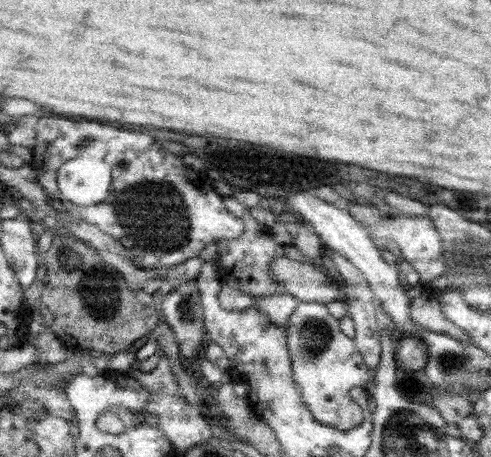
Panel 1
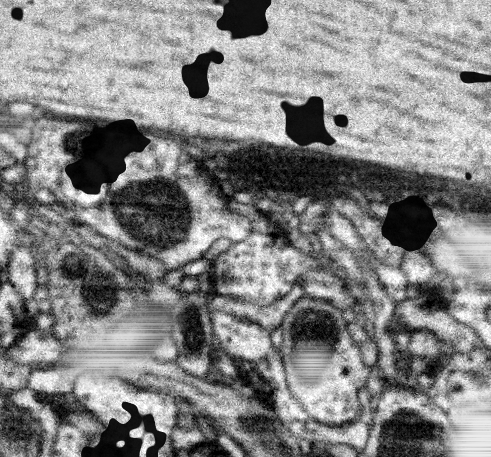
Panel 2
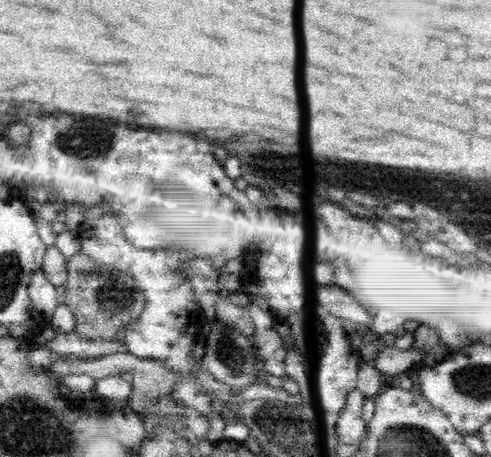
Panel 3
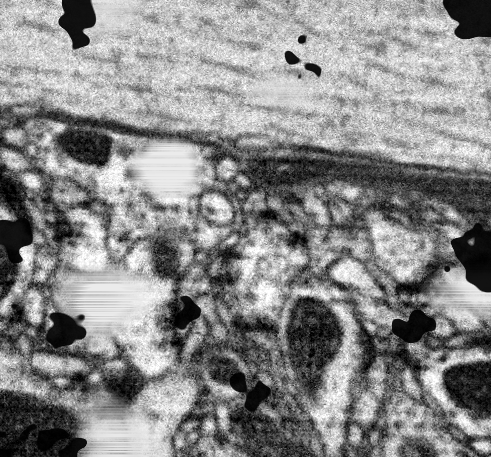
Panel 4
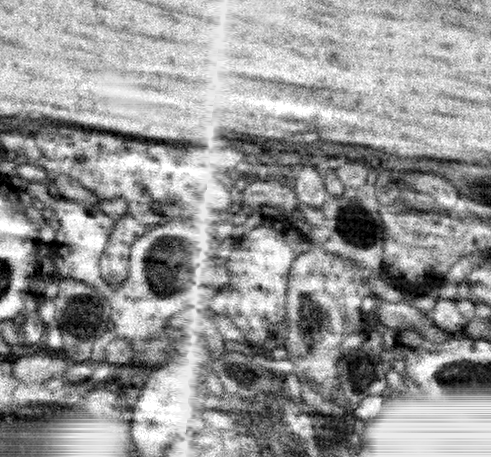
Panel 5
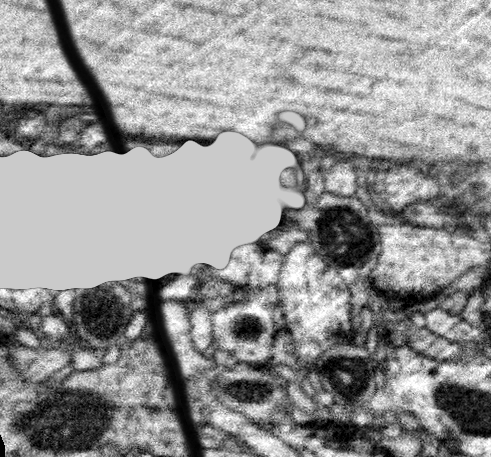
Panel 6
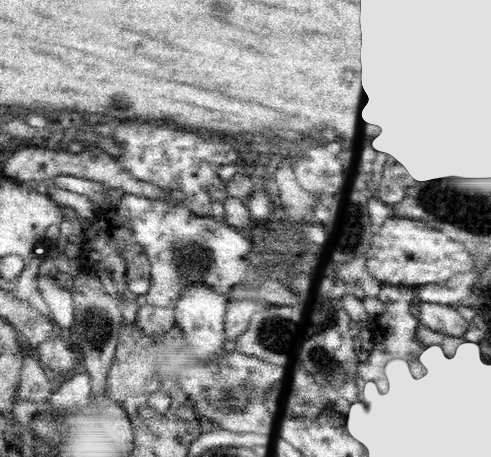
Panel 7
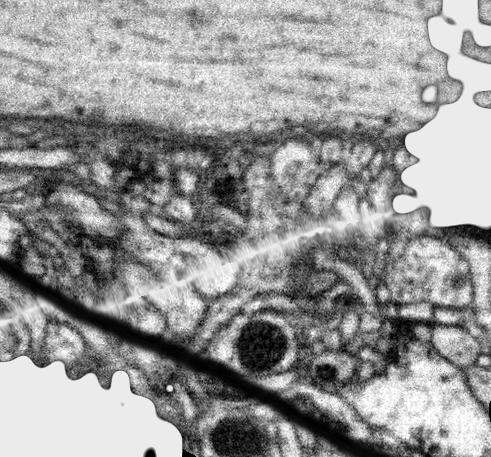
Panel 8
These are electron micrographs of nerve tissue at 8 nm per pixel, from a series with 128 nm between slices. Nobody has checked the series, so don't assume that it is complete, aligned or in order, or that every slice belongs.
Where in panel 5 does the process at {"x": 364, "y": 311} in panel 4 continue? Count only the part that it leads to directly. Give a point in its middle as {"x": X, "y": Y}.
{"x": 399, "y": 317}

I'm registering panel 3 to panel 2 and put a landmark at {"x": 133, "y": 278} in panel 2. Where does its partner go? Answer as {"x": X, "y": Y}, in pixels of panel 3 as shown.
{"x": 158, "y": 278}

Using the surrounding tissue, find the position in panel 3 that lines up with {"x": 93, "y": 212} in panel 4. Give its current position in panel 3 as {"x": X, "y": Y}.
{"x": 112, "y": 212}

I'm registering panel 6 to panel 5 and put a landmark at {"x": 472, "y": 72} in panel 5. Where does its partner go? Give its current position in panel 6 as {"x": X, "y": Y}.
{"x": 466, "y": 80}

